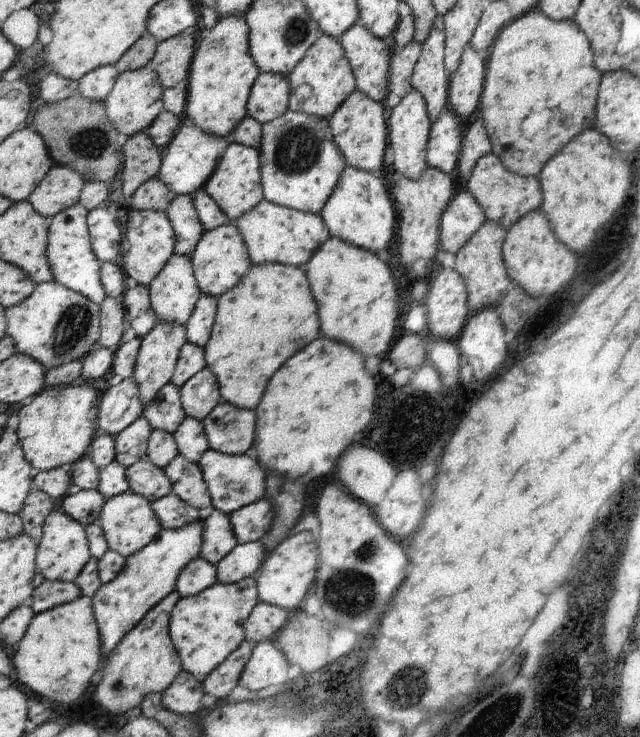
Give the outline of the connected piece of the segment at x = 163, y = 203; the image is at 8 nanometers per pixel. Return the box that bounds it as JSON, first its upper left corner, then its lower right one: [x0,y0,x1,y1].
[130,176,176,211]

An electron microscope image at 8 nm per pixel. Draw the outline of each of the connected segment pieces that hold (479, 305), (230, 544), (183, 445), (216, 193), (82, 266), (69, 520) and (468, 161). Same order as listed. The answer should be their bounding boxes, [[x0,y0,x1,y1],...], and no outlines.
[[453,221,512,316],[201,506,239,566],[174,416,211,463],[204,142,266,219],[48,202,107,305],[38,509,91,582],[456,116,492,180]]

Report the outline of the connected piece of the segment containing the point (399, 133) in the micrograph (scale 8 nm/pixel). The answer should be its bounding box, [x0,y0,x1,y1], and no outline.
[390,89,432,181]

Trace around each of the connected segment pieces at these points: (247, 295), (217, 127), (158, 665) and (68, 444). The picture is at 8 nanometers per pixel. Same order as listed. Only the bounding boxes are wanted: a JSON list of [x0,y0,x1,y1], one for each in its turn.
[[206,263,321,411],[185,15,262,138],[94,591,182,716],[18,386,97,502]]

